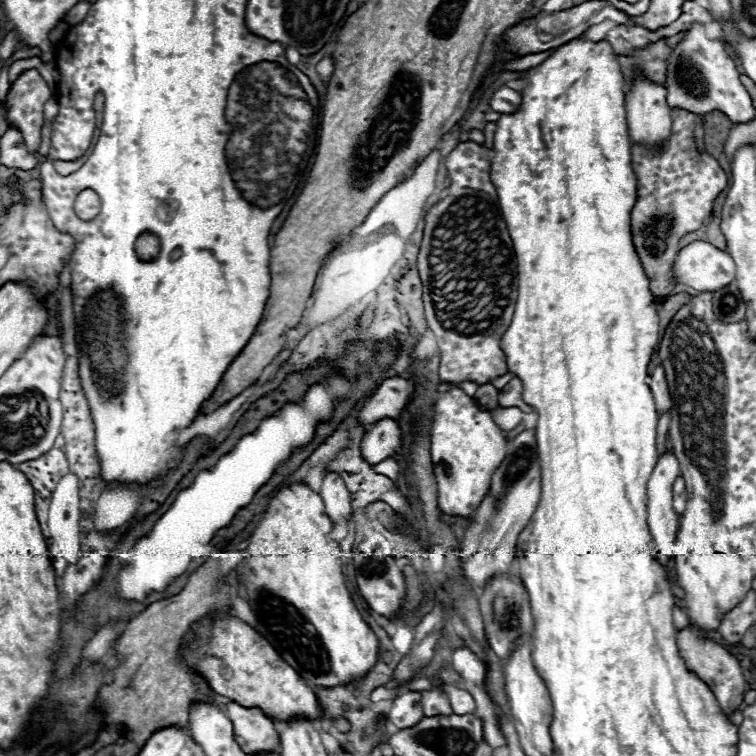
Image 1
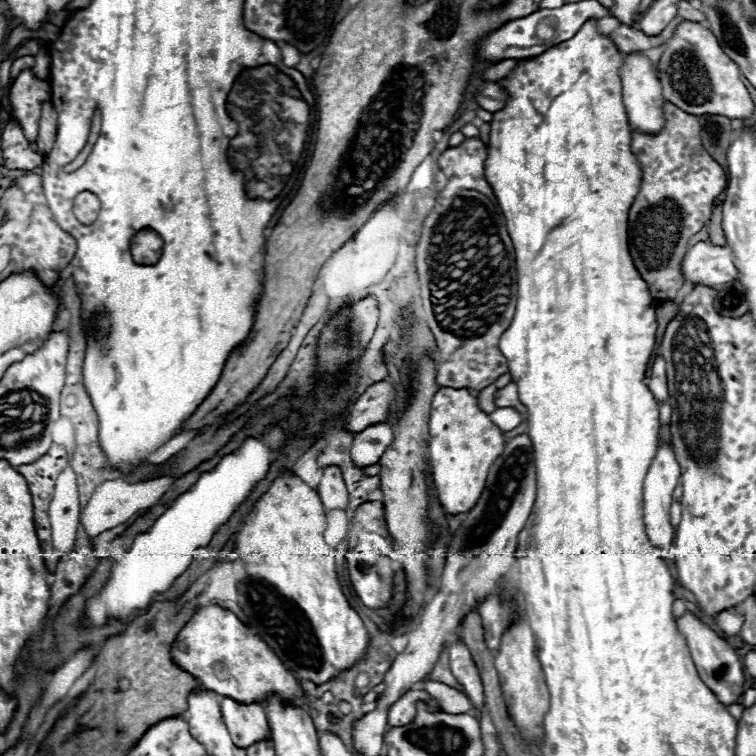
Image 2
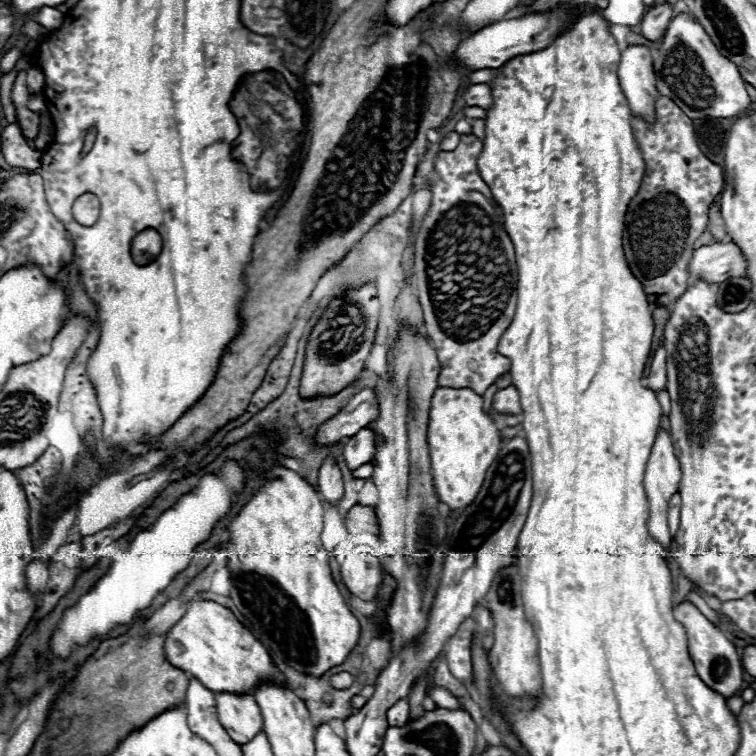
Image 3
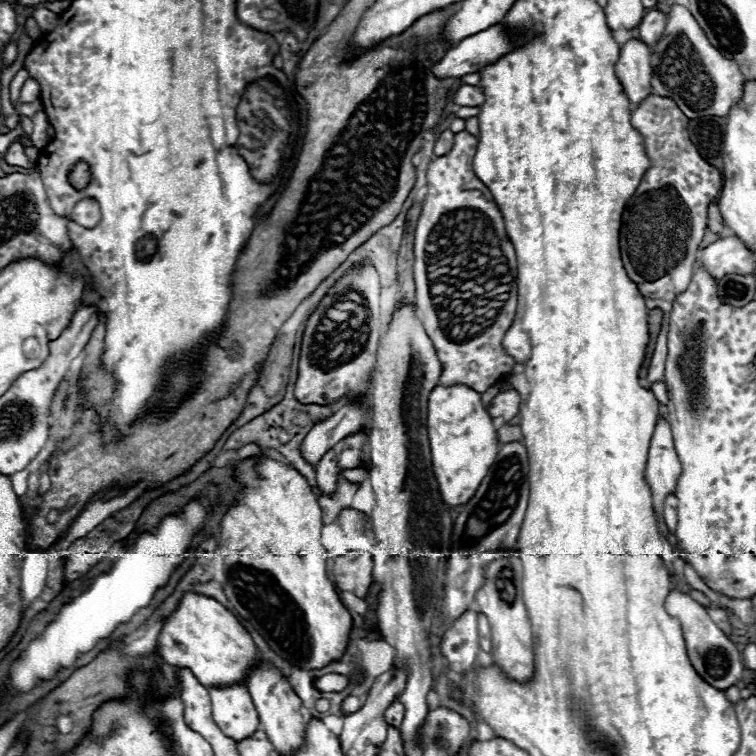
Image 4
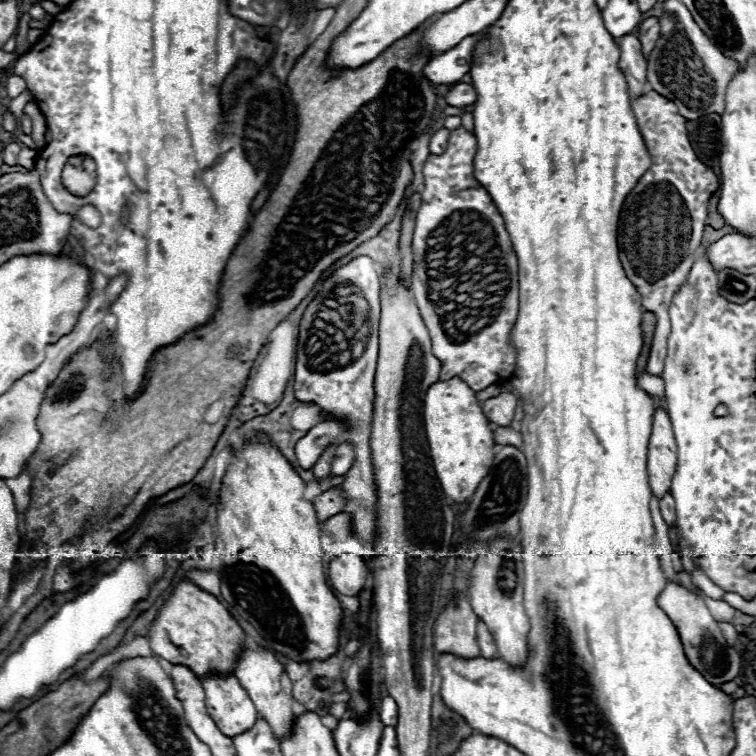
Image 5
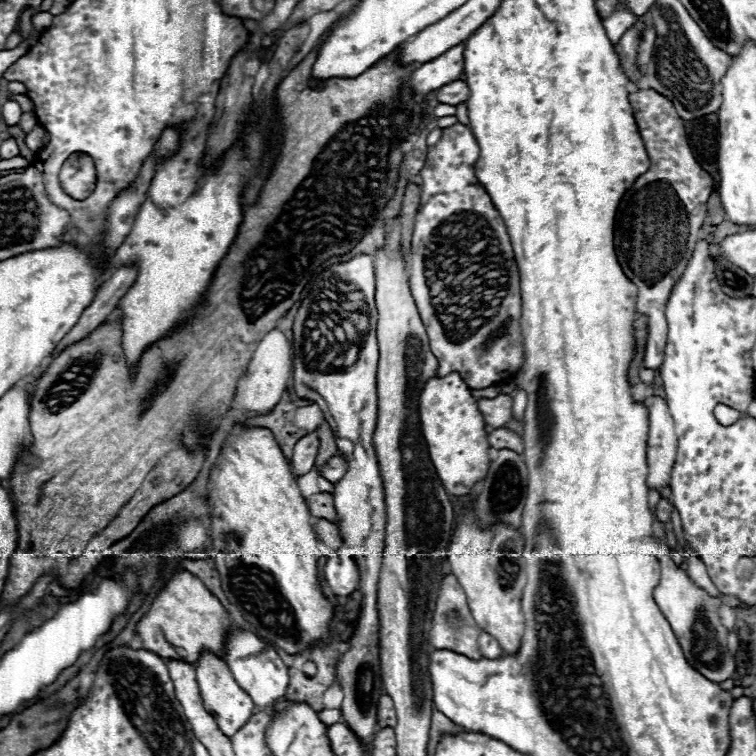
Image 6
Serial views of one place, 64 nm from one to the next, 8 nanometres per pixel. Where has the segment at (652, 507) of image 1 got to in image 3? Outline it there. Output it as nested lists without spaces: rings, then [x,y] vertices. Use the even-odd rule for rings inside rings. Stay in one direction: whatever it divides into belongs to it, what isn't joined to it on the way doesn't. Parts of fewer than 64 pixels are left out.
[[[660,430],[658,436],[656,436],[652,454],[648,458],[648,466],[646,466],[646,474],[644,474],[644,490],[646,490],[646,496],[648,496],[648,508],[650,508],[648,532],[664,548],[668,548],[670,542],[672,542],[672,536],[668,532],[668,502],[670,502],[672,494],[678,490],[680,474],[682,474],[680,472],[680,462],[678,462],[676,454],[674,454],[672,440],[670,440],[670,436],[664,430]]]

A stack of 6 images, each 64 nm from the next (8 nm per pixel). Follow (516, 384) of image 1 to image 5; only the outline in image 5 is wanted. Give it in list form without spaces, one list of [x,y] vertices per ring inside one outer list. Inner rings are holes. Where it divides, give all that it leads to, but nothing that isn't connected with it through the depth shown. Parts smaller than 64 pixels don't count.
[[[504,392],[504,394],[498,394],[498,396],[482,402],[482,410],[490,422],[494,422],[498,426],[510,426],[514,412],[516,412],[516,404],[518,404],[516,394]]]

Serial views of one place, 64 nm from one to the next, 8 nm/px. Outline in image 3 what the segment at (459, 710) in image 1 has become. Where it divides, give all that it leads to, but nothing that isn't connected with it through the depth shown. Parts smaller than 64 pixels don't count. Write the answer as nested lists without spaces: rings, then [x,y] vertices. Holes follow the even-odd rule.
[[[432,686],[432,688],[428,688],[428,694],[434,698],[434,702],[436,702],[438,708],[446,708],[446,710],[462,710],[458,698],[456,698],[452,692],[448,692],[446,688]]]

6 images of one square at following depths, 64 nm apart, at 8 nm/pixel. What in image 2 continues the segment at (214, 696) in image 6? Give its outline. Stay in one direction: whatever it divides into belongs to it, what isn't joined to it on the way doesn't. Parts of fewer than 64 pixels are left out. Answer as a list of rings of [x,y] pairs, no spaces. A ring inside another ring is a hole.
[[[224,698],[220,710],[236,746],[248,748],[260,740],[272,738],[266,712],[260,704],[240,704],[232,698]]]

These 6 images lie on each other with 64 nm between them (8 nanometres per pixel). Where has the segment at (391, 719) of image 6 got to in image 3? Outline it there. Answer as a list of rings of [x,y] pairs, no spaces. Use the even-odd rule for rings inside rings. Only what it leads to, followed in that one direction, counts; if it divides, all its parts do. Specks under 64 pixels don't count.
[[[402,698],[388,710],[388,724],[404,726],[408,720],[410,720],[410,702],[408,702],[408,698]]]

